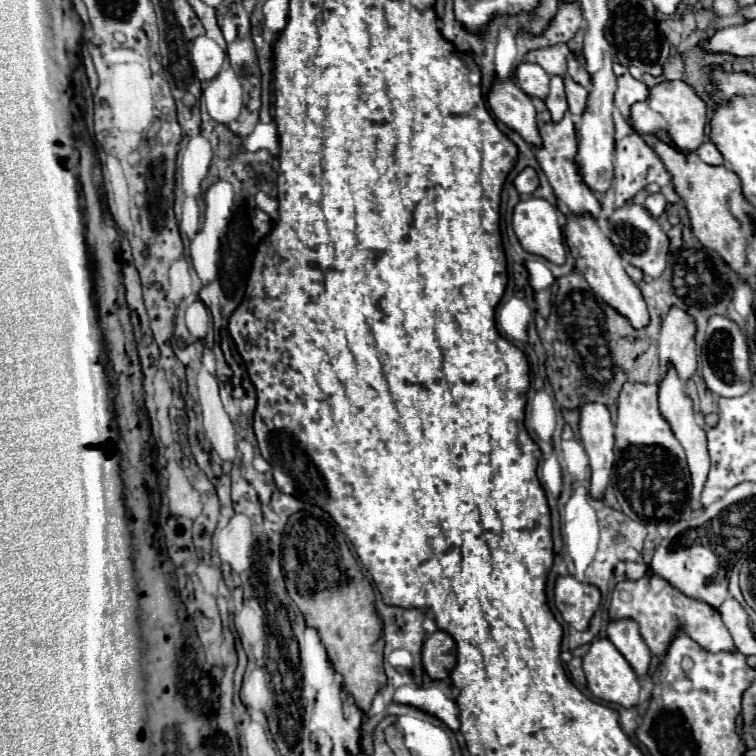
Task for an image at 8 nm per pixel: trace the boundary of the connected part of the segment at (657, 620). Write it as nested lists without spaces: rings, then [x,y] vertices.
[[[648,571],[638,581],[626,579],[626,581],[616,585],[616,589],[612,591],[612,603],[608,609],[608,619],[610,621],[616,621],[616,619],[636,621],[640,627],[640,635],[646,641],[648,649],[652,651],[652,655],[656,655],[660,659],[666,657],[666,651],[668,651],[670,643],[674,641],[674,635],[678,635],[680,631],[684,631],[690,639],[694,639],[704,651],[736,653],[732,637],[730,637],[730,633],[728,633],[726,625],[722,623],[720,613],[716,609],[712,609],[710,605],[706,605],[702,601],[696,601],[696,599],[682,595],[668,581],[654,575],[652,571]]]

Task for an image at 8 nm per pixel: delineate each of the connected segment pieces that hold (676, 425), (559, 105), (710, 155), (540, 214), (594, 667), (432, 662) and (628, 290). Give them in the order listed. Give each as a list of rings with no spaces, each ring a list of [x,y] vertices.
[[[670,369],[670,371],[666,373],[666,377],[660,381],[658,399],[660,399],[662,417],[670,423],[670,427],[672,427],[676,439],[682,443],[682,447],[684,447],[684,451],[686,451],[686,457],[688,457],[688,467],[690,467],[691,476],[689,506],[693,511],[702,509],[700,493],[702,493],[702,487],[704,487],[704,481],[706,481],[708,469],[710,469],[710,457],[708,457],[708,449],[706,449],[706,433],[704,433],[704,427],[700,425],[698,417],[694,417],[692,401],[690,401],[690,397],[686,395],[684,385],[682,385],[682,381],[678,379],[678,375],[676,375],[674,369]]]
[[[554,75],[550,81],[550,93],[546,99],[546,107],[552,113],[552,121],[560,121],[564,117],[564,113],[568,111],[568,103],[564,97],[564,83],[562,83],[562,77],[558,77],[558,75]]]
[[[704,143],[704,145],[700,145],[696,153],[698,153],[698,157],[700,157],[702,161],[706,161],[708,165],[724,165],[724,159],[722,159],[722,155],[720,155],[720,151],[716,149],[714,143]]]
[[[540,197],[518,201],[514,207],[512,227],[524,251],[540,255],[556,265],[564,263],[564,237],[552,203]]]
[[[594,639],[592,641],[588,653],[584,655],[584,675],[588,681],[588,689],[596,699],[616,703],[626,709],[638,705],[638,697],[640,697],[638,677],[636,677],[634,669],[630,667],[630,663],[624,659],[624,655],[618,653],[618,649],[612,645],[610,639]]]
[[[432,633],[422,645],[422,663],[432,679],[448,679],[456,665],[456,643],[448,633]]]
[[[568,213],[566,225],[564,225],[564,237],[566,237],[570,253],[576,261],[576,269],[580,273],[584,273],[592,291],[602,301],[612,305],[620,315],[628,317],[636,329],[648,325],[648,311],[646,311],[646,303],[642,299],[642,293],[636,287],[636,283],[626,275],[618,251],[614,249],[610,239],[604,235],[604,231],[598,227],[596,219],[590,219],[590,215],[570,215]]]

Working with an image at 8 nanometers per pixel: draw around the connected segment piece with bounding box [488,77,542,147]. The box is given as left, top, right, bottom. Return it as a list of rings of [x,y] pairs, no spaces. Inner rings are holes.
[[[496,77],[488,93],[488,103],[494,115],[510,129],[518,131],[532,147],[538,147],[542,143],[538,135],[534,105],[514,79]]]

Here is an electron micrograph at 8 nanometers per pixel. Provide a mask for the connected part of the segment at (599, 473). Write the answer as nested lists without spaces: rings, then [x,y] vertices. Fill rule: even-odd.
[[[584,403],[580,407],[580,439],[592,469],[590,495],[602,497],[614,465],[614,425],[604,403]]]

